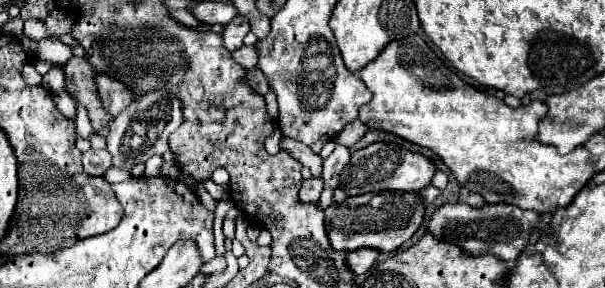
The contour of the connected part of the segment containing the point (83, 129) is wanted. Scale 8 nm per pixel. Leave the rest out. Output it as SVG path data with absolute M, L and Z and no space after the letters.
M70 95L73 100L76 102L76 106L79 111L77 111L76 119L75 119L75 126L76 126L76 133L77 137L83 139L89 139L89 137L93 134L94 130L91 126L90 120L87 115L87 111L85 108L79 103L77 98Z

